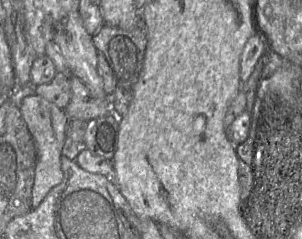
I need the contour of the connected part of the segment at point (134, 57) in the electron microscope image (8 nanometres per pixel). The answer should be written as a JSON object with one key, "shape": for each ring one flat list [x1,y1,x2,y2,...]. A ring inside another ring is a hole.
{"shape":[[143,22,131,30,124,30,104,23,92,36,92,40,97,51,102,53,110,64,116,76,117,85,132,88,142,70,147,46,147,35]]}

